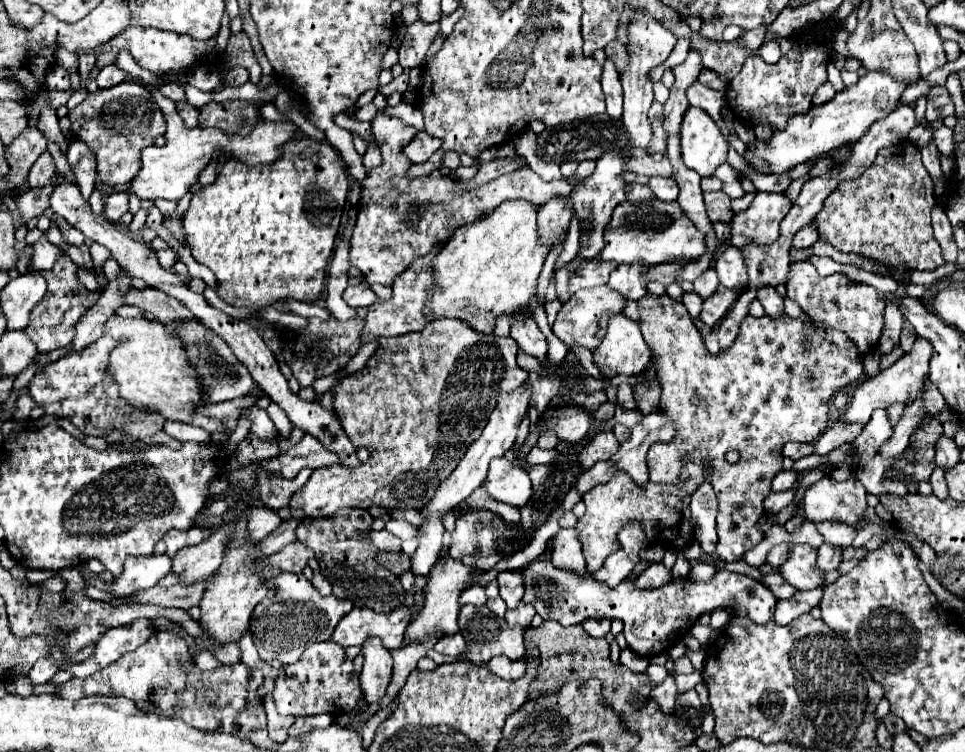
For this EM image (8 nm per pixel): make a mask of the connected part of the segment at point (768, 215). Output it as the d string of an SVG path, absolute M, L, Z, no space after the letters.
M758 192L746 212L734 214L730 228L730 244L742 248L744 244L772 244L780 236L780 222L788 214L792 200L786 194Z

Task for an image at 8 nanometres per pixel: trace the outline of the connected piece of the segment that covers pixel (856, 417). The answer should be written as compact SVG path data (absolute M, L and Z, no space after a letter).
M918 338L914 342L912 350L906 352L902 358L898 358L888 370L880 372L878 376L874 376L870 380L864 380L862 386L852 390L852 394L848 398L848 406L846 406L848 412L844 412L840 420L842 422L862 422L862 424L866 424L876 408L888 408L892 402L900 402L900 404L914 402L918 392L924 388L924 384L928 380L930 354L932 354L932 344L926 338Z

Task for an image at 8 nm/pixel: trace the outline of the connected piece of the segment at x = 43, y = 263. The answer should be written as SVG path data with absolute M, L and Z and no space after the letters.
M44 236L34 244L34 252L32 252L32 262L28 262L28 264L32 264L36 270L50 270L52 266L54 266L54 262L58 260L58 256L62 256L64 252L58 248L58 246L54 246L54 244L50 244Z

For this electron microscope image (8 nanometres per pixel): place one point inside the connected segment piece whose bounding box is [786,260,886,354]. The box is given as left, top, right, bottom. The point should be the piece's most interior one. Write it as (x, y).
(856, 309)

